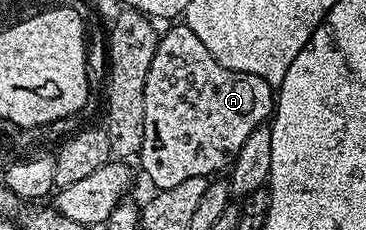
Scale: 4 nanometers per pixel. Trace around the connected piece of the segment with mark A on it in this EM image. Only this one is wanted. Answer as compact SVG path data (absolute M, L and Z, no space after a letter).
M175 25L179 27L175 27L172 31L163 31L159 44L157 45L157 49L153 53L153 65L149 65L149 73L145 77L145 129L147 130L147 136L145 137L145 141L141 145L141 149L139 150L139 154L137 156L137 163L140 163L143 166L143 171L147 174L147 179L152 183L152 188L158 189L160 191L164 191L165 189L173 189L173 185L178 185L179 182L187 180L188 177L201 177L202 175L206 175L208 177L214 176L216 173L214 171L219 171L222 169L230 168L231 163L237 157L237 153L241 149L241 145L245 145L245 140L249 137L249 133L253 133L253 129L255 127L262 127L264 124L268 122L272 118L273 108L275 105L275 95L273 94L273 89L269 84L262 79L261 77L253 77L249 73L241 73L240 71L234 71L233 69L225 69L217 62L217 60L213 57L213 53L209 53L209 49L205 49L205 45L201 45L200 39L197 37L197 33L193 33L193 29L189 29L186 25Z

